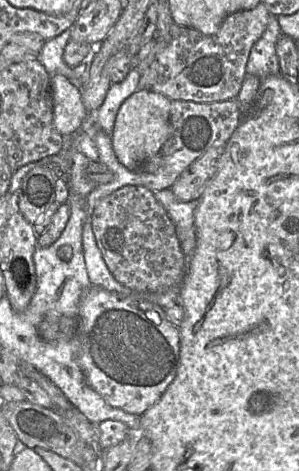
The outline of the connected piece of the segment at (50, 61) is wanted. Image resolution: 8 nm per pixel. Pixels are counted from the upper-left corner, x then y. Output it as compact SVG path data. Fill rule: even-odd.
M67 29L58 36L45 41L38 60L45 67L48 75L61 74L69 80L74 79L74 67L67 66L63 59L64 49L70 37L71 30Z

